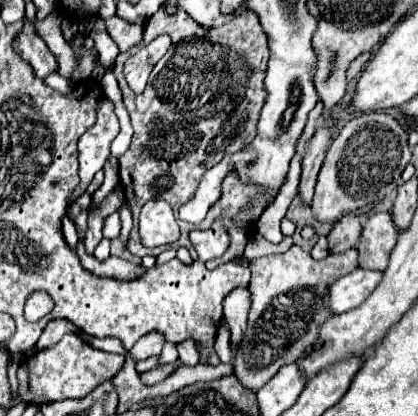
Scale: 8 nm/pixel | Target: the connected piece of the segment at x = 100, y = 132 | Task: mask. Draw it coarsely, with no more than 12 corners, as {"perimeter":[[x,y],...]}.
{"perimeter":[[104,98],[98,122],[80,138],[80,186],[70,206],[86,192],[110,158],[120,132],[114,104]]}

